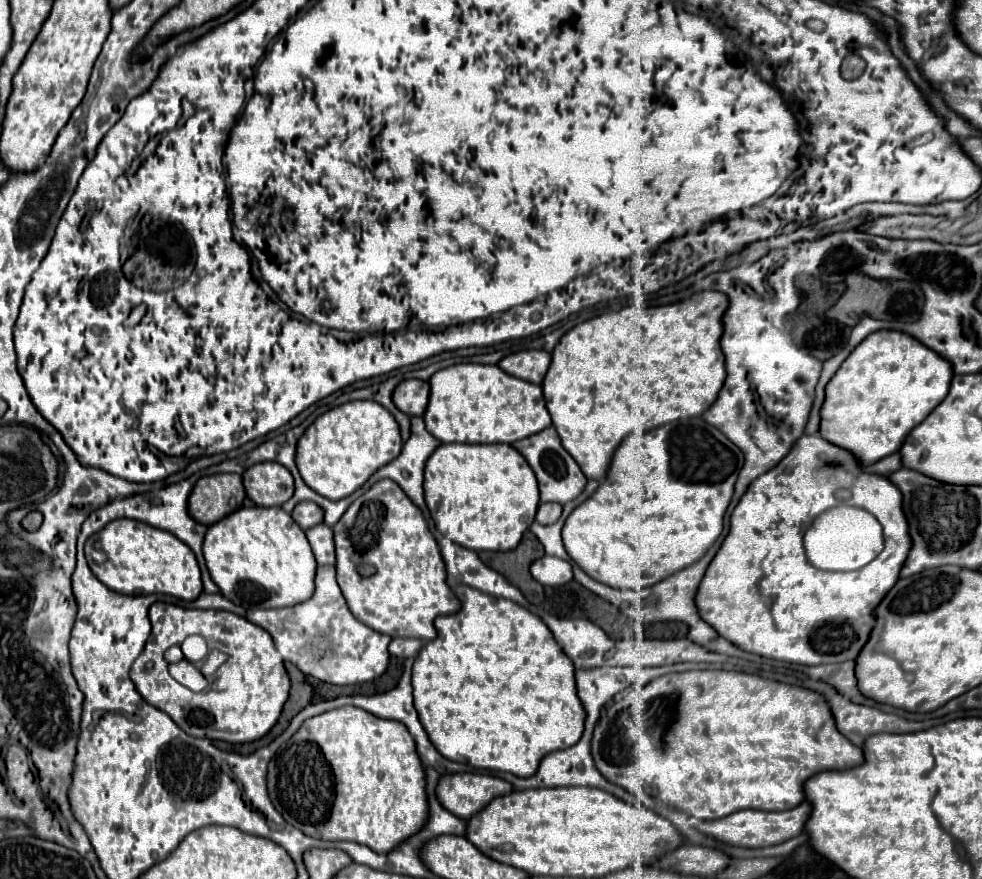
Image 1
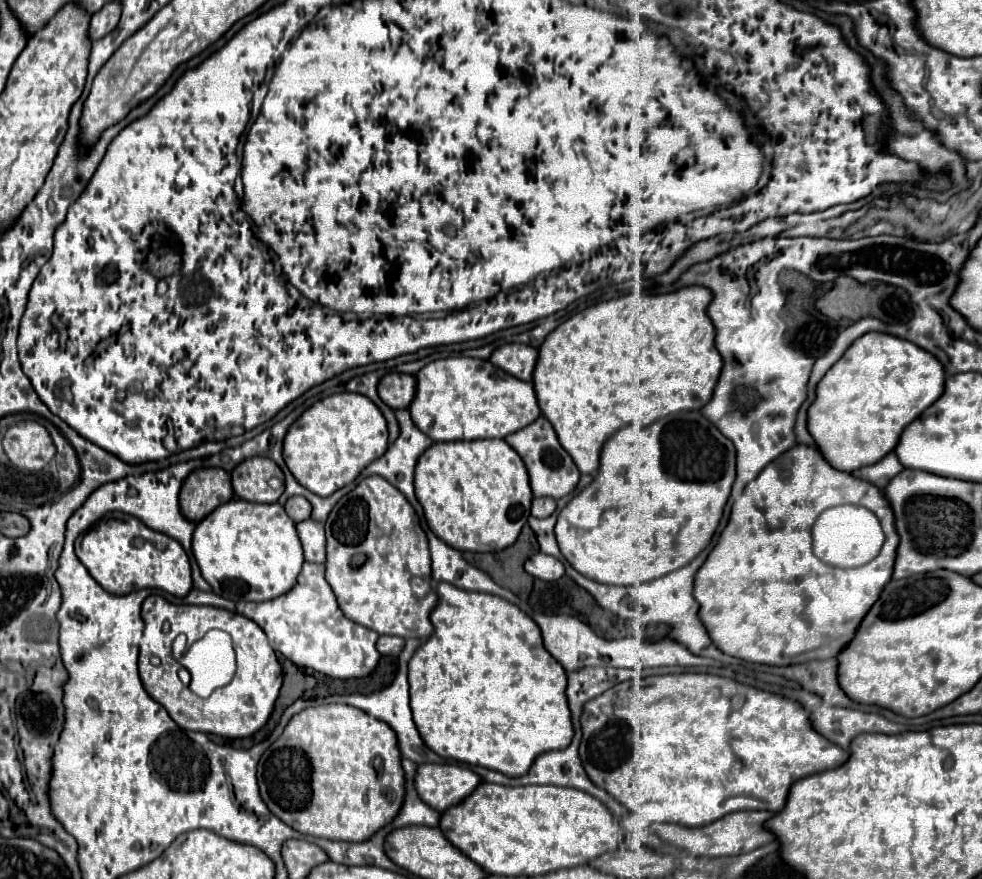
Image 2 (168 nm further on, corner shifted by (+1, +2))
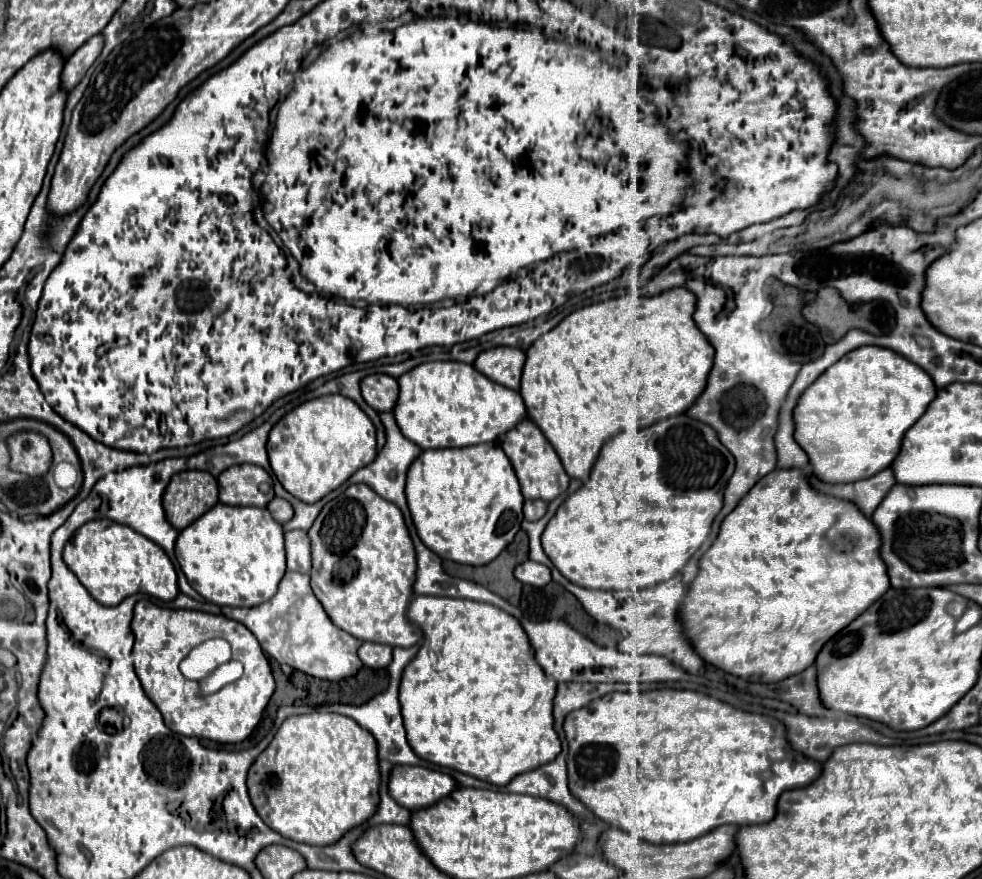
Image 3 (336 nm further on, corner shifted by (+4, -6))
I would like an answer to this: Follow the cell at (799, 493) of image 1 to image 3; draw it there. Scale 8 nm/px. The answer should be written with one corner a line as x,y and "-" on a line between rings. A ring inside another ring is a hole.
778,467
778,469
770,471
764,479
760,479
756,483
756,487
752,487
748,491
748,495
744,495
744,499
740,499
738,507
722,521
720,533
718,533
714,545
702,555
698,577
692,581
688,593
682,601
682,607
680,607
682,625
686,629
686,635
692,643
692,647
696,649
696,653
704,661
708,661
708,663
712,663
712,665
716,665
716,667
720,667
732,675
738,675
742,679
748,679
754,683
774,683
774,681
782,681
790,675
796,675
814,663
816,655
832,639
832,635
836,635
838,631
848,627
856,617
860,617
874,601
878,601
890,589
890,581
886,581
886,567
882,563
880,549
882,549
880,531
866,515
862,515
862,511
856,507
856,503
852,503
852,501
848,503
846,499
834,499
832,495
824,495
824,493
816,491
814,487
810,487
804,473
796,467
794,469
780,469
-
840,535
850,535
856,541
856,549
850,553
834,551
832,543

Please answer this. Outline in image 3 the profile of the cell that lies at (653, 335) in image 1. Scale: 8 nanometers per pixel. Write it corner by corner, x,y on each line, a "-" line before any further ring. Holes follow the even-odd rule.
684,287
664,291
656,297
624,295
570,313
526,351
528,359
520,395
526,403
528,417
552,443
570,477
586,481
600,447
612,435
644,429
660,419
682,415
696,403
706,389
714,349
696,327
692,319
694,311
696,295

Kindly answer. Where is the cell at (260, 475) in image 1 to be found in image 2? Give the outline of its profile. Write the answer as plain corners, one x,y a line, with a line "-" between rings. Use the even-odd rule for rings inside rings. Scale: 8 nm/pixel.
249,457
231,471
233,491
239,499
277,503
284,492
283,471
267,457

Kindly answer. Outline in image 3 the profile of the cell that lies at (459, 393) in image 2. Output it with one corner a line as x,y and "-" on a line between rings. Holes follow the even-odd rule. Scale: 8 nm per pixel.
422,363
404,377
398,377
398,385
400,397
394,407
394,417
404,437
412,439
422,449
490,443
526,419
526,405
518,391
490,381
468,363

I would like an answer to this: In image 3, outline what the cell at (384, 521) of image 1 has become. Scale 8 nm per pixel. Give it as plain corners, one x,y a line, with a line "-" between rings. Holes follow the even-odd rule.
364,483
350,485
324,507
318,523
312,525
308,535
312,541
310,585
332,623
362,641
378,641
390,647
412,647
422,639
422,631
414,631
406,615
412,599
412,585
416,581
416,549
402,511
392,501
382,499

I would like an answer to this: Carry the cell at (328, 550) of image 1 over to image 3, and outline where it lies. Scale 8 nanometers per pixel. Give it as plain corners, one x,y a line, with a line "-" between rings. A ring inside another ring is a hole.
286,531
286,559
288,571
310,573
312,569
312,547
306,531

